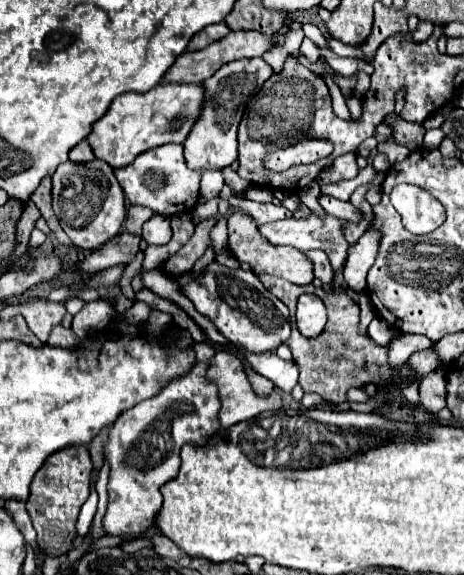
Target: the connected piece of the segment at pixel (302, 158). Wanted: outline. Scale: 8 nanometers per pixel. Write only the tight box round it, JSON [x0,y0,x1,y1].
[282,139,332,165]

